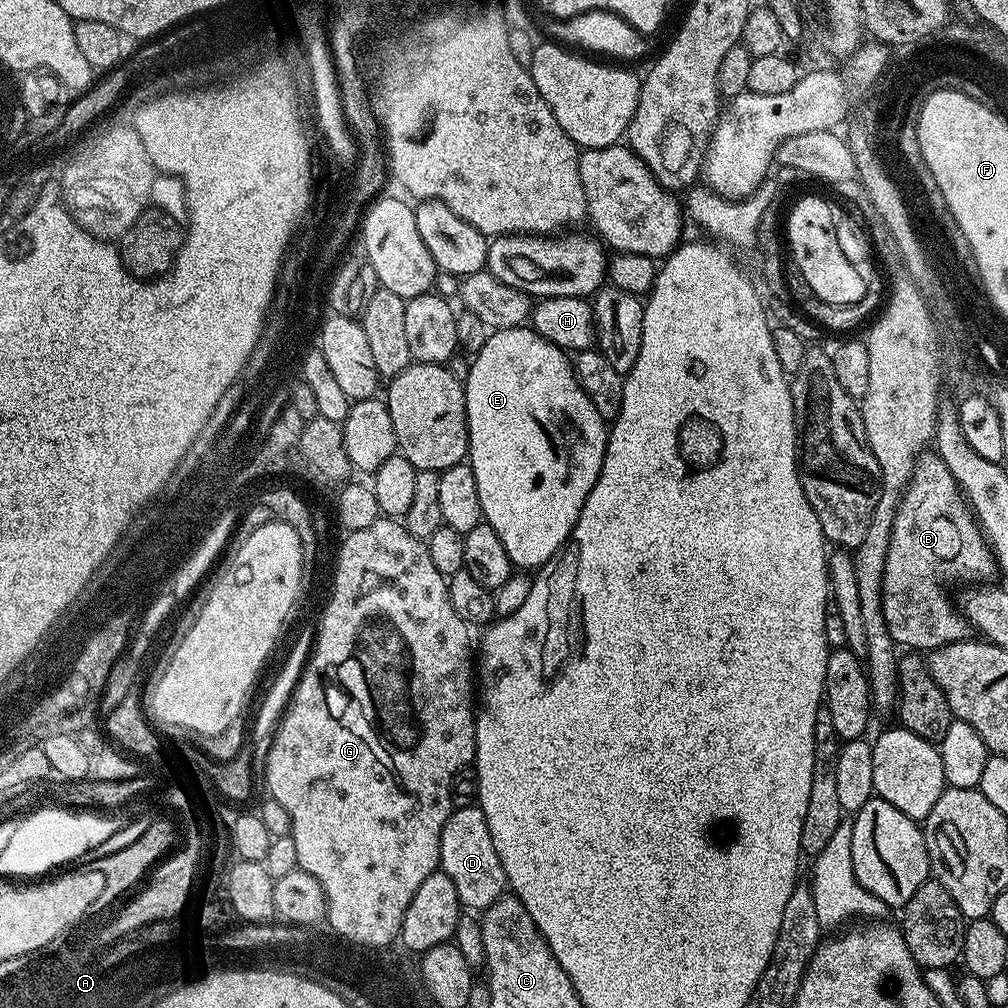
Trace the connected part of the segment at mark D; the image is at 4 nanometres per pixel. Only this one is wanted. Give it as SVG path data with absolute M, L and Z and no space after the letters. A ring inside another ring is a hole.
M479 806L458 808L448 816L446 826L442 826L440 839L440 868L454 882L458 890L461 905L468 910L489 908L498 899L505 888L507 880L502 870L497 851L494 850L490 830L486 826L486 814Z

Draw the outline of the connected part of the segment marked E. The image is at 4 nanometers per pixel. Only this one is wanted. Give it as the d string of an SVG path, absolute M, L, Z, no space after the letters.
M531 326L495 329L489 335L486 346L482 346L482 350L478 350L471 357L468 378L463 381L463 386L466 414L468 415L468 455L466 460L474 470L474 482L478 482L478 500L484 515L483 523L490 525L498 534L498 538L502 538L502 546L506 546L506 554L517 569L539 569L541 564L545 564L546 561L557 555L565 542L568 541L568 535L572 533L572 528L582 514L582 506L586 502L590 490L594 490L594 482L598 482L608 445L609 425L598 414L598 410L594 410L594 402L590 402L590 398L582 390L580 379L576 376L576 370L569 353L538 335L536 329Z

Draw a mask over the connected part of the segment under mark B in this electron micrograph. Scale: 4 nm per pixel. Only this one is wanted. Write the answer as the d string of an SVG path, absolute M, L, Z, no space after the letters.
M935 454L921 455L915 461L912 479L903 489L896 505L896 513L892 518L892 531L889 534L889 546L886 550L884 566L884 613L886 626L895 638L897 645L908 650L931 650L944 644L952 644L955 640L965 639L969 635L970 624L958 609L952 605L948 592L944 589L947 580L964 580L968 576L968 568L976 568L980 564L980 547L986 544L981 525L970 507L960 484L946 466L946 462Z

